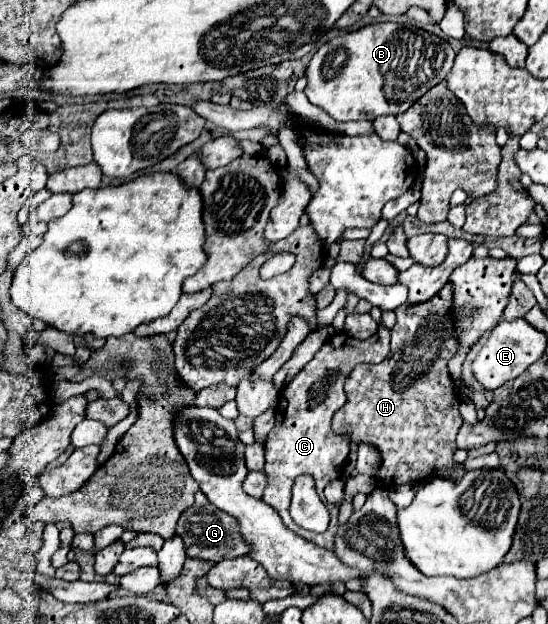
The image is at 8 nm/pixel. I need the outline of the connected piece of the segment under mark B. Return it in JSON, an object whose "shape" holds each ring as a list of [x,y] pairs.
{"shape":[[[384,22],[384,24],[368,24],[356,32],[340,34],[330,42],[322,44],[306,68],[306,96],[312,104],[324,108],[334,120],[348,122],[348,120],[376,120],[378,116],[386,114],[400,114],[406,112],[418,98],[422,98],[430,88],[446,78],[454,64],[456,52],[452,46],[430,34],[426,30],[408,30],[402,24]]]}

